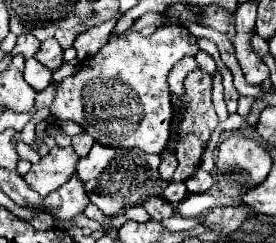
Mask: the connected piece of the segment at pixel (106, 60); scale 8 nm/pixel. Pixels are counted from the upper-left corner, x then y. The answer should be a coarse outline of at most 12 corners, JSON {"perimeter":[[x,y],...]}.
{"perimeter":[[178,23],[108,43],[50,113],[100,145],[162,153],[166,77],[196,55]]}

